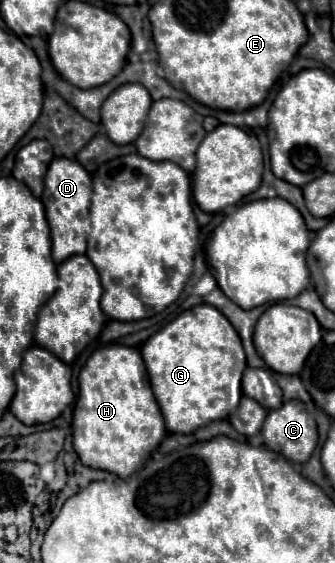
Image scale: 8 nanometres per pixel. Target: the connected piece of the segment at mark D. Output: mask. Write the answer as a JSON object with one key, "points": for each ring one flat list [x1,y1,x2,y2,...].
{"points":[[55,158,45,176,45,190,41,202,51,228,51,256,59,264,69,256,87,256,87,236,91,232,91,196,93,177,77,160]]}

